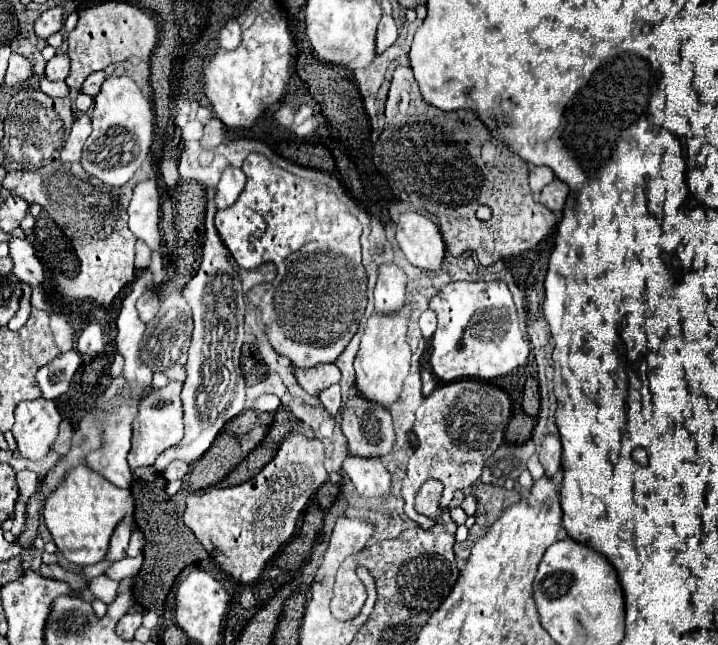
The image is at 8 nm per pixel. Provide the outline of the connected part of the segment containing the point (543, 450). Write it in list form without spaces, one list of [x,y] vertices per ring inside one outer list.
[[[548,432],[540,444],[540,450],[538,450],[538,456],[540,456],[540,462],[546,470],[548,476],[554,476],[558,470],[560,470],[560,458],[562,458],[562,444],[560,444],[560,438],[552,432]]]

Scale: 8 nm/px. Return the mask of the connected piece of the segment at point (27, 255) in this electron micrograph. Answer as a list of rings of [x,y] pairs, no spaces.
[[[12,238],[10,240],[10,256],[14,260],[14,274],[20,282],[32,288],[44,288],[44,268],[26,238]]]

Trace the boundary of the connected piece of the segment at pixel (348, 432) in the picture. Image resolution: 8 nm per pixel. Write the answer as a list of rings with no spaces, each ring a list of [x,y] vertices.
[[[356,384],[350,386],[350,394],[348,394],[348,402],[342,410],[342,432],[348,438],[350,444],[350,454],[362,454],[366,458],[370,456],[382,456],[388,454],[394,446],[394,428],[392,428],[392,416],[390,410],[386,410],[384,406],[376,404],[376,402],[366,402],[366,398],[362,398],[356,390]]]

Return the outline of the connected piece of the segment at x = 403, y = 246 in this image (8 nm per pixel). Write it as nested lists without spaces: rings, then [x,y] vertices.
[[[400,214],[396,224],[396,242],[404,256],[422,270],[440,270],[444,260],[444,242],[438,226],[424,214]]]

